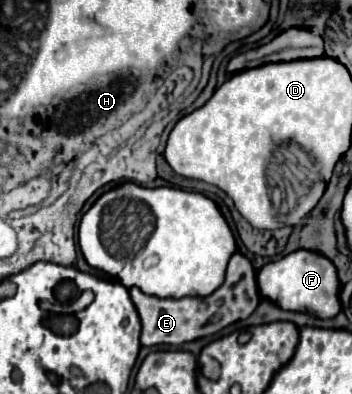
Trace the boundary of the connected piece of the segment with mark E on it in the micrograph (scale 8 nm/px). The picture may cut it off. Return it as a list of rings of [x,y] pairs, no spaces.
[[[238,252],[228,262],[224,284],[206,298],[180,298],[180,300],[156,298],[156,296],[148,296],[148,294],[140,292],[138,288],[130,288],[128,292],[130,292],[130,298],[132,298],[138,314],[140,314],[140,320],[142,320],[140,342],[144,346],[158,346],[158,344],[180,346],[180,344],[192,342],[196,338],[216,334],[222,328],[226,328],[238,320],[250,318],[250,314],[260,304],[256,272],[254,272],[250,260]]]

